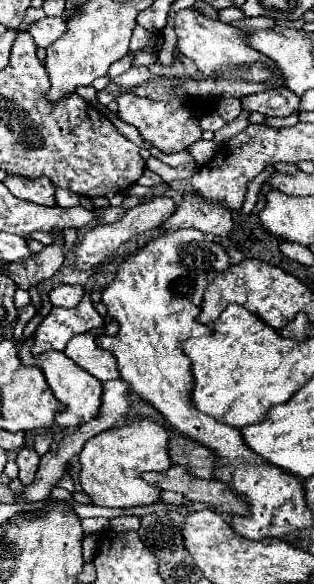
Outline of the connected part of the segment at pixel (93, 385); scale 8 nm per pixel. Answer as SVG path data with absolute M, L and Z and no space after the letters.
M28 337L22 343L22 349L18 351L18 357L24 365L34 365L40 367L52 393L56 395L56 399L60 399L66 409L62 413L56 413L56 423L60 427L78 427L80 423L90 421L92 417L98 415L100 409L100 393L102 393L102 383L92 377L90 373L86 373L82 367L78 367L70 357L66 357L62 351L52 351L52 353L44 353L44 355L32 355L30 353L30 345L32 345L32 337Z

